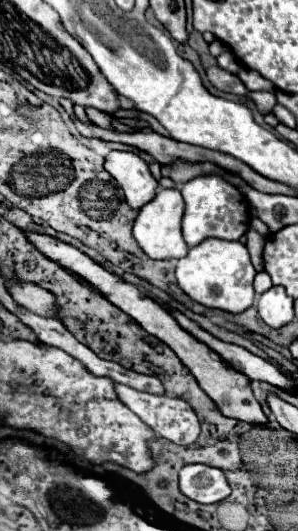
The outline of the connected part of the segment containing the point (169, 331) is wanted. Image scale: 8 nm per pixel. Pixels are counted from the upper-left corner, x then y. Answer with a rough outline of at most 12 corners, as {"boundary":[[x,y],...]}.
{"boundary":[[26,233],[170,345],[232,419],[266,423],[250,379],[80,249]]}

